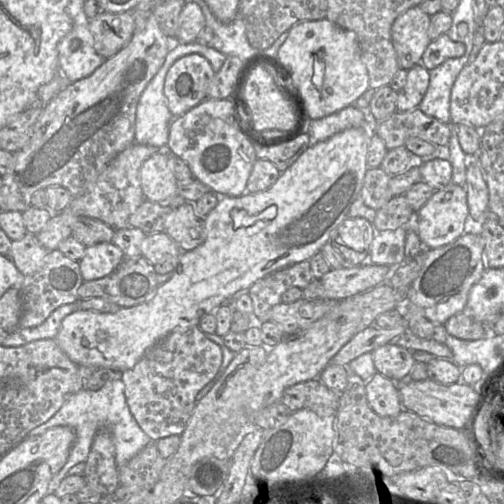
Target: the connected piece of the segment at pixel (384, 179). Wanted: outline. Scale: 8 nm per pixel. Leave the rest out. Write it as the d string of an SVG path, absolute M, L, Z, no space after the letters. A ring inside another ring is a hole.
M379 168L368 169L359 196L364 204L376 211L391 198L389 183L391 176Z

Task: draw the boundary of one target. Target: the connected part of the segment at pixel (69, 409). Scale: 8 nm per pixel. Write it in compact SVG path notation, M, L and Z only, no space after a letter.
M121 378L108 381L105 385L96 391L87 389L69 396L61 408L45 423L32 429L28 437L34 437L43 434L46 430L55 426L69 426L75 430L76 440L72 446L69 457L65 465L51 479L47 494L54 494L61 481L67 476L68 471L78 463L85 462L98 429L108 429L115 444L115 461L117 467L124 465L146 447L152 440L140 428L133 417L126 402L124 394L125 385Z

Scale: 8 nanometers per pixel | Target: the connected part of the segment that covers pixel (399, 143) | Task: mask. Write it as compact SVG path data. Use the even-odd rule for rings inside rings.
M419 108L405 112L396 111L383 121L374 121L374 133L385 142L388 150L404 147L408 138L417 137L433 143L436 147L447 146L451 137L451 126L442 123L438 119L426 115Z

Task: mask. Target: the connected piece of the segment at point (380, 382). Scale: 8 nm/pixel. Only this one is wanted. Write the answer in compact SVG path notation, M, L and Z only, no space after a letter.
M379 373L365 382L367 402L378 416L395 416L403 409L396 382Z

